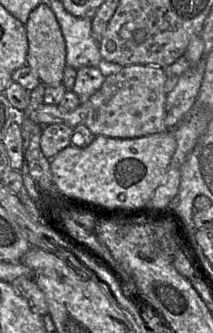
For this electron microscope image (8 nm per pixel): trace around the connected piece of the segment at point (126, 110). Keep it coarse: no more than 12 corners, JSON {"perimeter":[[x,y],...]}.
{"perimeter":[[125,66],[75,110],[42,104],[41,126],[131,139],[168,130],[162,67]]}

